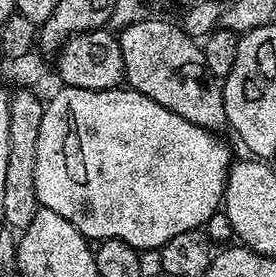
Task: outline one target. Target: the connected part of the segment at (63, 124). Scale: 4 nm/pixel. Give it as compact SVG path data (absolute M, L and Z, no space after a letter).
M63 86L52 96L51 102L49 98L43 107L41 132L37 132L37 158L33 168L33 184L40 207L57 212L57 216L65 216L65 220L69 220L69 224L73 224L81 231L84 238L116 238L134 246L138 251L158 250L160 246L173 240L173 236L178 236L180 232L206 227L209 219L222 207L223 188L227 184L227 172L232 161L232 155L227 155L227 146L219 139L219 136L213 137L212 131L201 128L197 124L189 124L189 120L177 116L177 112L169 112L169 108L161 108L157 100L149 100L149 96L141 92L130 88L86 90Z

